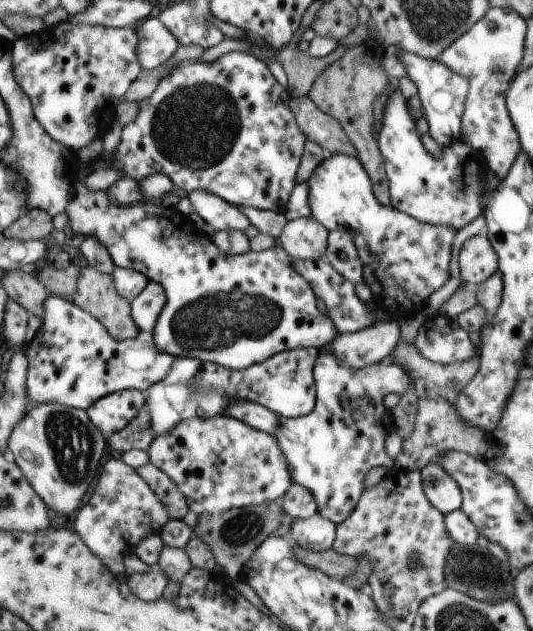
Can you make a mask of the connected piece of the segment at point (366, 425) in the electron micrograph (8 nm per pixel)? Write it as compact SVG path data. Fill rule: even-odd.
M324 353L322 362L318 362L318 370L314 370L314 378L318 378L318 410L313 414L297 418L281 416L282 425L276 437L288 456L293 472L293 480L315 495L317 513L338 525L353 513L364 493L366 474L374 467L393 467L390 456L384 450L384 438L388 430L392 430L391 419L384 408L383 399L389 393L397 393L408 388L410 376L400 366L381 361L362 369L352 369L340 363L333 355Z

